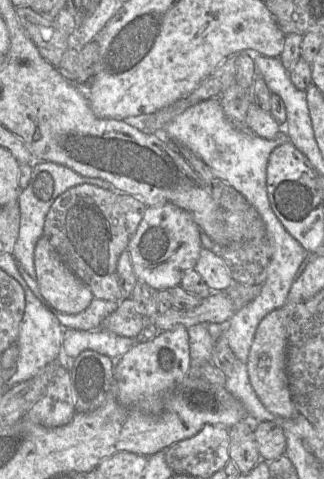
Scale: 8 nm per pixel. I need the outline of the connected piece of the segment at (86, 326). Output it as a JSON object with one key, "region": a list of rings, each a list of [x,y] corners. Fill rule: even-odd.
{"region":[[[20,265],[19,271],[25,282],[39,299],[39,301],[53,313],[60,324],[65,329],[75,330],[96,330],[101,328],[102,321],[115,310],[118,309],[120,302],[108,301],[95,298],[90,305],[82,312],[78,314],[65,314],[50,305],[50,303],[41,295],[38,283],[33,279]]]}

